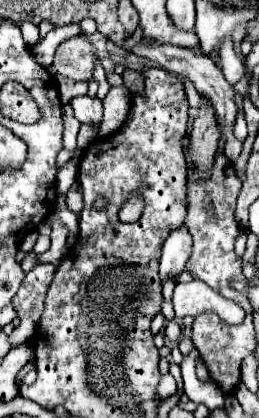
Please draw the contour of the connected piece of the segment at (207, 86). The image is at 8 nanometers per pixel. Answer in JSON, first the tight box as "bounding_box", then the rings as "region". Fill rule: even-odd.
{"bounding_box":[131,41,237,137],"region":[[[141,41],[141,43],[137,43],[137,45],[131,49],[131,53],[139,55],[139,57],[145,57],[145,59],[151,59],[151,61],[157,63],[159,67],[163,67],[163,69],[175,73],[175,75],[187,75],[187,77],[193,81],[193,85],[197,87],[197,91],[199,91],[201,95],[207,95],[207,97],[211,99],[211,103],[213,103],[213,107],[215,107],[215,113],[217,113],[217,121],[219,121],[219,125],[221,125],[223,137],[227,135],[227,131],[233,129],[235,115],[237,115],[237,105],[235,105],[235,99],[233,99],[233,97],[235,97],[235,89],[233,89],[233,85],[229,85],[229,83],[225,81],[221,69],[217,67],[217,63],[215,63],[211,57],[201,55],[201,53],[195,53],[193,49],[183,49],[183,47],[165,45],[165,43],[161,45],[161,43],[157,43],[157,41],[149,41],[149,43],[147,43],[147,41]]]}

